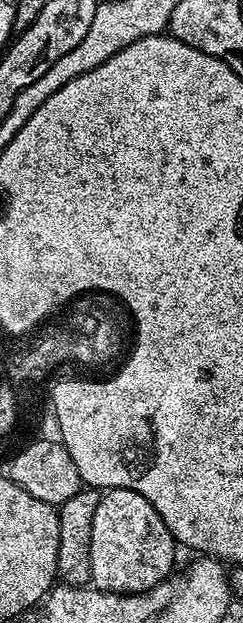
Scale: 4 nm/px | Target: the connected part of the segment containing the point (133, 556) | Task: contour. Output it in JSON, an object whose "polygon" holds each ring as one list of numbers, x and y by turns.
{"polygon":[[106,490,94,511,94,529,90,532,91,585,115,594,141,594,160,582,169,581,168,573,176,562,178,543,160,513,133,490]]}

